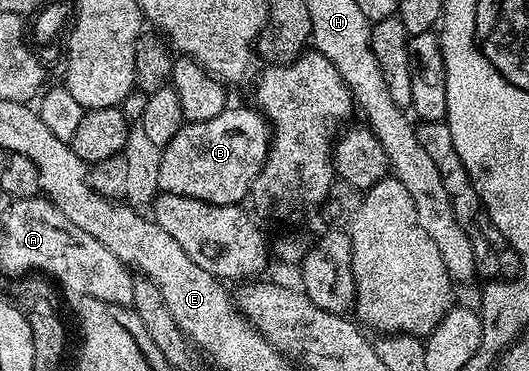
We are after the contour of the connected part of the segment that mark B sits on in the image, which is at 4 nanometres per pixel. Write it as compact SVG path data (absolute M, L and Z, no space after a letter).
M244 106L225 108L214 120L190 122L159 151L160 167L156 170L156 182L163 193L174 193L180 197L197 198L210 205L235 206L243 203L252 193L254 180L259 176L264 161L268 159L270 126L259 109L247 110Z

